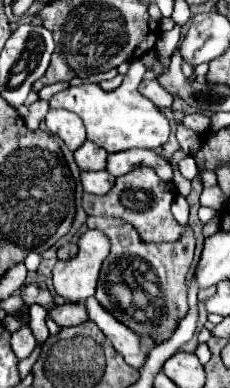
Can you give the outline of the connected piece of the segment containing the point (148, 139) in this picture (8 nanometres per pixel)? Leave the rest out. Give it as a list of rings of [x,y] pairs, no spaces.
[[[136,59],[130,62],[130,68],[124,76],[124,82],[112,90],[104,92],[98,84],[80,84],[70,86],[52,96],[52,108],[64,108],[78,114],[86,126],[88,140],[104,148],[106,152],[120,152],[130,148],[148,148],[156,150],[168,142],[170,136],[170,122],[168,118],[146,98],[138,92],[138,84],[143,80],[147,68]]]

